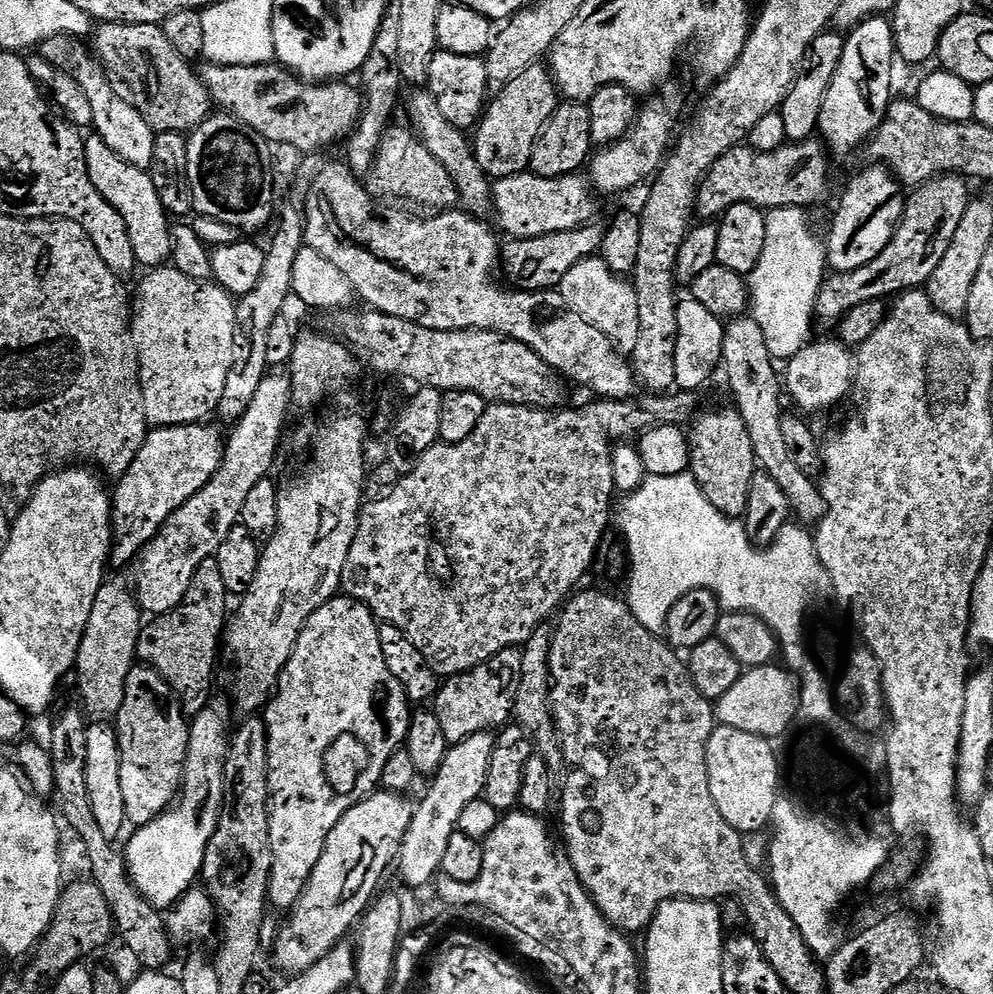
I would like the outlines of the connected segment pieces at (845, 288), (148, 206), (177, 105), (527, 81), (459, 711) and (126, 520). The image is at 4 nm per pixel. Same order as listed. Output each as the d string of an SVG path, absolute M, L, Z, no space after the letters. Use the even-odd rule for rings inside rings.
M945 174L935 176L934 179L919 185L913 191L916 193L907 197L904 206L904 217L896 225L896 232L890 238L886 250L882 250L882 254L878 254L878 258L874 258L874 262L866 262L866 266L858 266L858 270L832 272L825 279L816 299L815 319L819 323L821 320L824 324L839 325L840 319L846 314L850 314L850 310L854 310L854 306L862 306L862 302L884 300L893 294L916 290L924 286L928 279L933 279L942 258L946 258L946 250L950 250L950 242L954 239L954 233L958 230L959 224L962 223L962 214L966 214L966 206L970 199L968 184L969 181L965 177Z
M95 134L84 141L86 154L86 170L90 174L90 182L122 214L122 222L126 222L126 230L130 230L130 243L134 246L134 258L141 269L151 270L167 265L172 258L172 230L170 217L162 206L162 198L158 198L158 190L154 190L151 175L138 166L130 166L106 142ZM169 223L169 224L168 224Z
M104 22L95 29L90 44L96 59L132 91L131 99L143 111L153 132L191 134L203 120L213 115L212 95L200 81L199 71L174 50L161 25Z
M543 63L530 66L530 70L518 74L514 82L495 93L494 99L485 107L474 132L475 156L488 177L498 181L529 171L534 146L561 103L556 81Z
M503 648L494 654L494 658L474 666L470 671L447 677L434 697L434 711L449 745L462 742L479 732L492 732L505 727L513 719L518 686L522 686L520 648Z
M201 422L199 424L183 424L182 426L170 426L169 428L152 428L148 433L146 442L142 450L138 450L138 458L126 470L126 474L115 481L116 492L111 493L112 498L112 559L111 567L124 568L133 563L144 551L154 537L160 533L160 527L168 521L170 514L178 510L206 482L210 482L216 476L217 470L222 466L224 461L224 447L226 445L226 436L216 428L211 428L211 423Z

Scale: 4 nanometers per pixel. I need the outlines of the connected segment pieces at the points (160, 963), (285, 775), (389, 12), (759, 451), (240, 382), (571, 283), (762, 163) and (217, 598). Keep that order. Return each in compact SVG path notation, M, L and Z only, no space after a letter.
M77 708L66 709L52 728L50 751L52 769L56 775L54 796L55 799L60 799L59 811L62 816L64 811L69 826L84 843L84 852L92 867L91 879L100 887L102 894L106 894L106 902L112 908L115 935L130 946L144 970L158 972L169 967L167 964L172 956L174 941L168 935L168 926L161 909L150 906L150 902L146 902L146 898L142 898L142 894L134 886L123 851L119 847L116 849L114 841L106 838L106 834L102 834L102 829L98 827L98 818L90 806L90 790L86 787L86 734L89 721L84 720L85 713Z
M337 594L326 606L322 606L308 619L308 625L302 630L290 658L280 675L280 685L272 697L262 719L268 725L268 817L270 818L270 842L272 843L272 873L268 883L268 899L271 907L291 910L304 892L314 866L318 866L318 858L322 858L322 850L326 846L326 838L334 826L338 826L338 818L346 814L358 802L381 787L382 770L386 770L386 762L390 762L390 754L394 754L408 739L408 723L414 715L410 707L408 695L404 687L390 674L390 666L386 666L386 658L382 658L382 642L380 641L380 624L372 611L353 596Z
M389 3L388 8L384 11L382 26L378 28L378 34L374 38L374 46L370 46L370 54L358 73L358 79L361 80L359 83L366 89L366 107L360 113L360 122L356 125L355 132L346 141L346 147L348 147L346 163L348 169L361 178L368 178L372 175L378 158L378 150L384 141L384 133L389 131L393 123L391 122L392 115L395 114L396 107L400 104L400 87L405 87L406 84L402 74L398 38L401 27L402 10L399 3Z
M745 314L735 317L724 329L724 352L722 372L728 375L728 388L732 391L734 407L742 414L746 430L750 430L750 442L754 442L754 454L757 465L778 482L778 487L790 498L793 517L801 525L815 526L826 514L828 507L822 498L819 485L811 480L809 473L798 466L796 456L790 454L782 435L782 376L778 371L777 361L772 359L770 350L766 350L766 338L762 326Z
M303 199L292 200L284 209L282 208L278 212L278 223L275 225L275 228L277 227L276 233L273 234L272 241L266 244L264 254L266 266L262 266L262 278L258 278L258 286L254 286L254 290L250 290L250 294L236 300L236 322L242 329L243 335L244 332L248 335L252 349L249 350L248 357L245 360L243 357L242 363L232 369L230 378L226 378L226 390L222 393L218 416L221 416L228 426L235 425L236 421L242 418L242 414L246 414L246 409L250 407L250 402L254 399L255 392L258 391L258 385L270 371L270 365L266 358L270 326L274 326L276 319L285 311L284 303L292 296L294 262L306 246L304 243Z
M593 258L578 262L578 266L562 278L558 291L579 316L602 331L621 353L631 354L634 342L638 342L638 294L631 279L613 273L601 258Z
M809 138L799 142L788 142L785 148L776 148L773 152L759 152L756 148L741 146L731 148L714 166L706 173L700 183L700 192L696 195L695 215L701 221L712 222L724 215L730 206L739 204L752 204L761 210L773 208L803 208L811 209L811 204L816 204L828 192L828 160L830 153L819 139Z
M216 559L202 562L186 598L174 610L149 619L140 629L140 641L136 655L148 667L158 670L162 678L180 701L181 708L189 717L194 717L213 699L212 675L216 672L216 651L221 651L226 621L230 616L228 608L230 594Z

